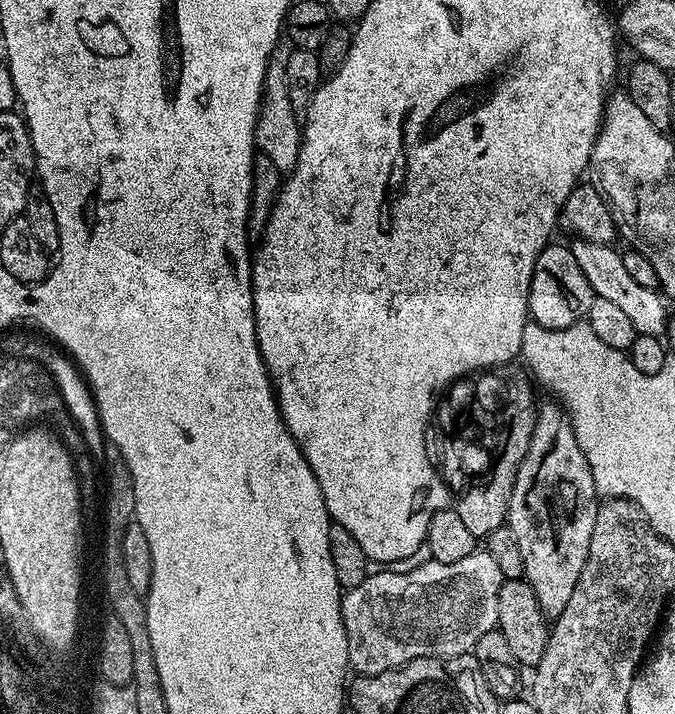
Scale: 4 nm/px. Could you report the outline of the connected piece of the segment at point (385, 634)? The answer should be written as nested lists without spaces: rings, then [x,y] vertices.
[[[486,550],[471,552],[462,562],[450,562],[443,564],[434,559],[421,562],[407,569],[409,572],[396,572],[400,570],[376,570],[373,571],[358,586],[347,589],[340,597],[340,613],[342,622],[346,626],[346,642],[348,643],[348,662],[353,673],[361,676],[377,676],[383,672],[390,672],[394,668],[400,668],[406,662],[417,660],[423,656],[463,656],[475,649],[478,638],[482,634],[493,631],[498,625],[498,590],[503,586],[505,578],[502,570],[498,570],[498,562],[490,558]]]

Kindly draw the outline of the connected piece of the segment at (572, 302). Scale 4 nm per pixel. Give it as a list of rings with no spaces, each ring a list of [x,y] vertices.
[[[550,242],[542,254],[538,254],[538,262],[530,278],[528,314],[544,328],[565,328],[585,319],[594,299],[590,282],[586,282],[586,274],[582,274],[578,262],[574,262],[571,247],[567,243],[556,243]]]

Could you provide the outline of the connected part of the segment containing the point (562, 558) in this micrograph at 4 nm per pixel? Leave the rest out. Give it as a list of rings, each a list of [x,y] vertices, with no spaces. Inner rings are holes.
[[[541,403],[536,414],[536,425],[534,434],[530,438],[530,448],[526,450],[526,458],[522,458],[522,466],[518,466],[518,474],[514,478],[514,494],[510,494],[510,506],[508,507],[508,518],[506,527],[514,530],[518,550],[522,550],[522,562],[524,563],[524,579],[534,590],[538,598],[538,606],[542,606],[545,616],[555,618],[566,610],[566,602],[570,602],[570,594],[574,594],[574,586],[578,586],[578,574],[582,574],[582,566],[586,562],[586,554],[590,550],[590,534],[594,534],[594,518],[596,511],[600,509],[601,501],[594,486],[594,474],[590,474],[590,466],[586,462],[586,454],[582,454],[582,446],[578,446],[578,438],[574,438],[572,423],[568,420],[568,414],[560,407],[559,403]]]

